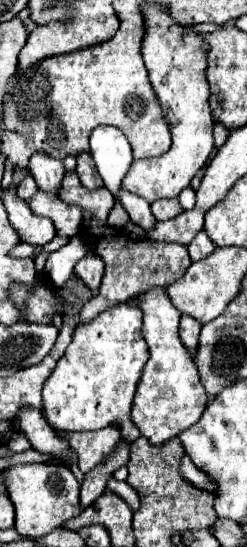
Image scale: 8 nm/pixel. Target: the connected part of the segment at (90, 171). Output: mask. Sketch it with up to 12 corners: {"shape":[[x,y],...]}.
{"shape":[[90,154],[78,156],[76,174],[88,190],[102,188]]}

